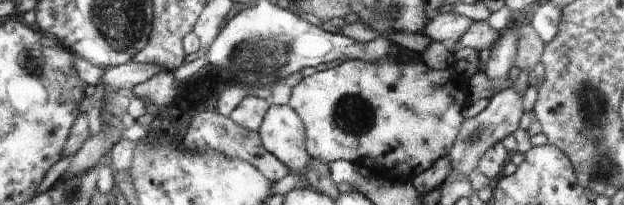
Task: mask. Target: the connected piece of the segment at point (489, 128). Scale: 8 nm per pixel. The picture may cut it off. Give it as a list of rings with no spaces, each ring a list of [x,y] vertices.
[[[513,88],[501,90],[499,94],[495,94],[489,99],[489,105],[480,114],[477,114],[477,116],[473,118],[463,120],[459,135],[448,155],[449,158],[451,158],[453,170],[457,170],[459,174],[468,177],[469,174],[477,168],[481,156],[483,156],[493,144],[502,142],[507,136],[513,135],[519,128],[519,122],[521,122],[521,118],[524,114],[522,98],[521,94]]]

